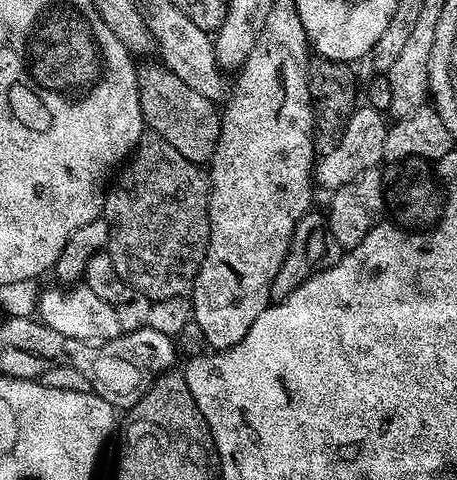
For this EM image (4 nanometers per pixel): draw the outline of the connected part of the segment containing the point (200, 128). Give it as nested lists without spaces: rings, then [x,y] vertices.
[[[161,62],[149,64],[146,68],[138,67],[137,92],[141,96],[141,113],[152,131],[171,142],[171,146],[175,146],[175,150],[179,150],[179,154],[193,164],[204,165],[213,159],[221,129],[221,112],[216,103],[191,90],[186,82]]]

